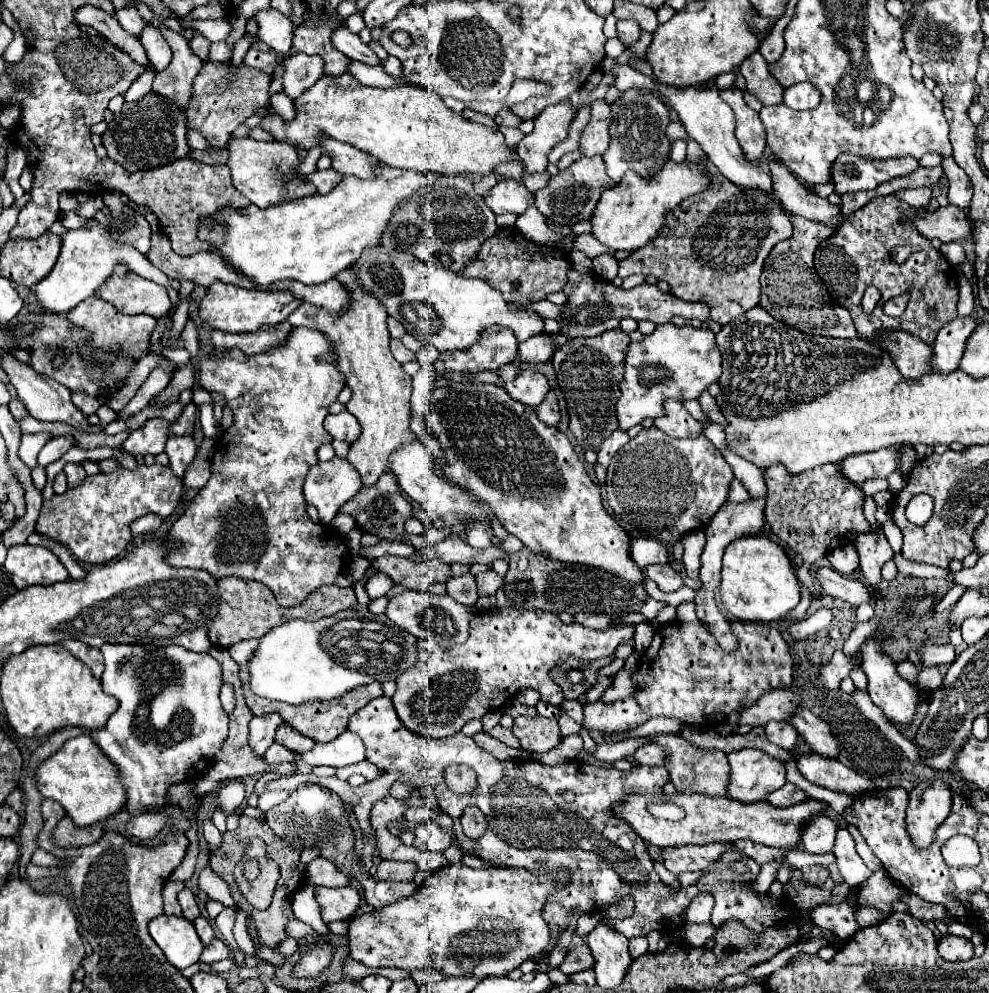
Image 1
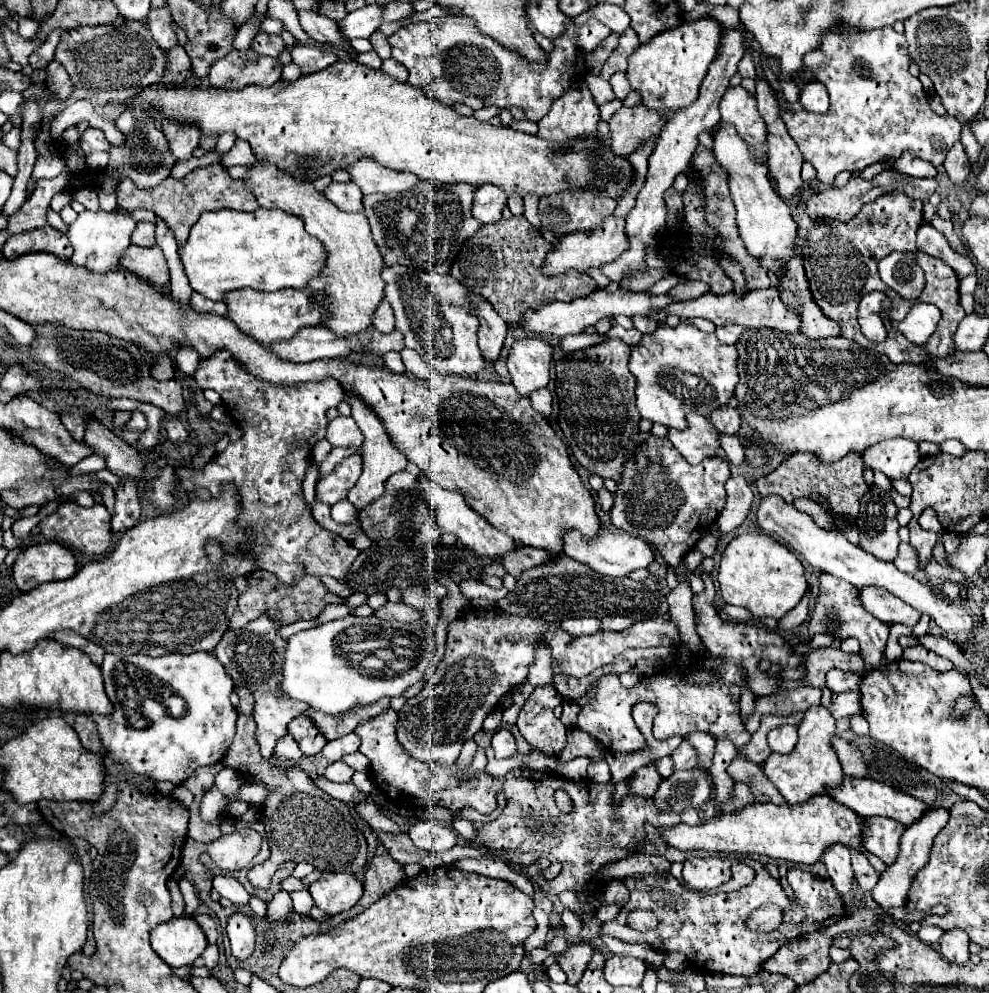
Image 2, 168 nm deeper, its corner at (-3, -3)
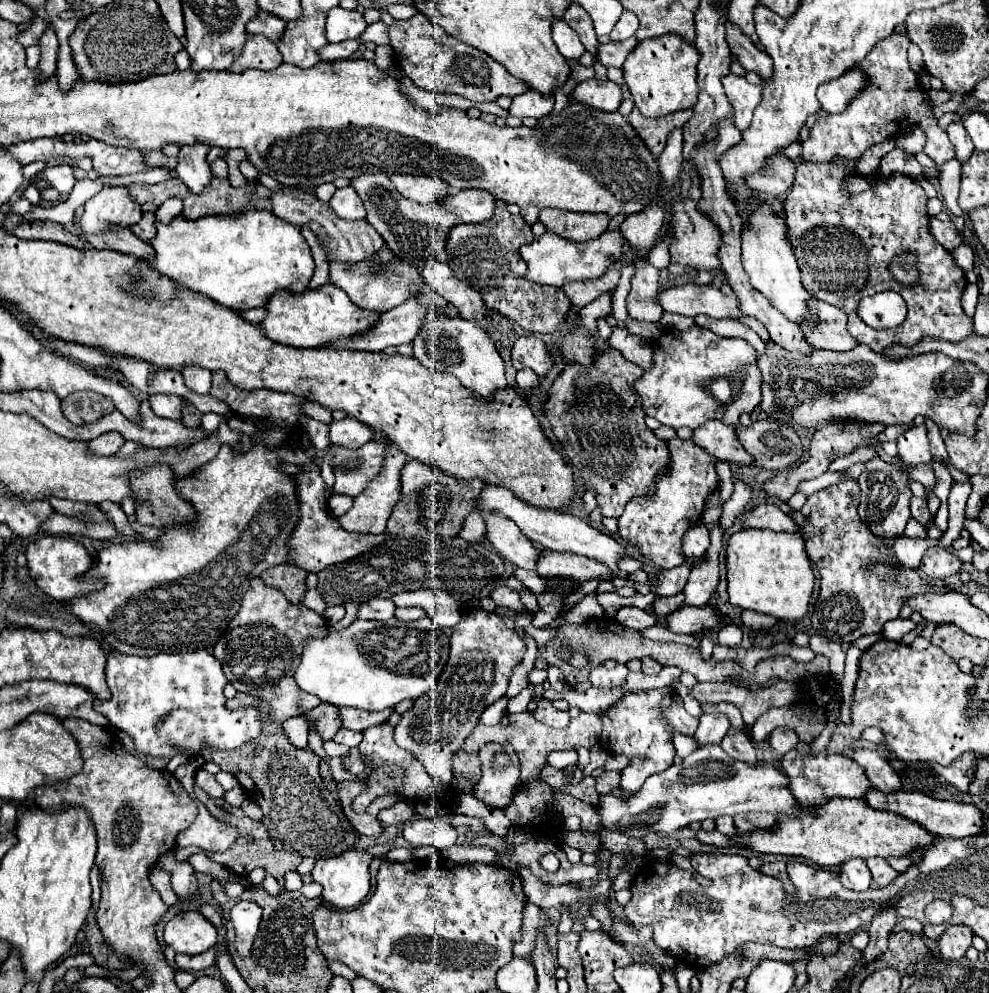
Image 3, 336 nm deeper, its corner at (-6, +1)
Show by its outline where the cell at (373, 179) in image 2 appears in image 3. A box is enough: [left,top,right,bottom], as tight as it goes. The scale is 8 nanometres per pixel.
[391,174,449,204]

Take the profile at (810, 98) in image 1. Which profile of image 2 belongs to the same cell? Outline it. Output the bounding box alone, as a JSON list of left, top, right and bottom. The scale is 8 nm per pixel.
[800,82,828,114]

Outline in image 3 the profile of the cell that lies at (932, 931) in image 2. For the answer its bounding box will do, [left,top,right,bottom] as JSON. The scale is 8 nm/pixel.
[893,918,922,932]

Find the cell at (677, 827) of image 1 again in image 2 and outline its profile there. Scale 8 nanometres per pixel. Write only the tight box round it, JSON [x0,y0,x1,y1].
[658,794,862,864]

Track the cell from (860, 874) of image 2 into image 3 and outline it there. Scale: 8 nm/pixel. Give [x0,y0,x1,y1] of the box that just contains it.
[867,858,897,886]

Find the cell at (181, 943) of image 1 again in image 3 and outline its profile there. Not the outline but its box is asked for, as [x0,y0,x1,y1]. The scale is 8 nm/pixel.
[165,912,217,954]

